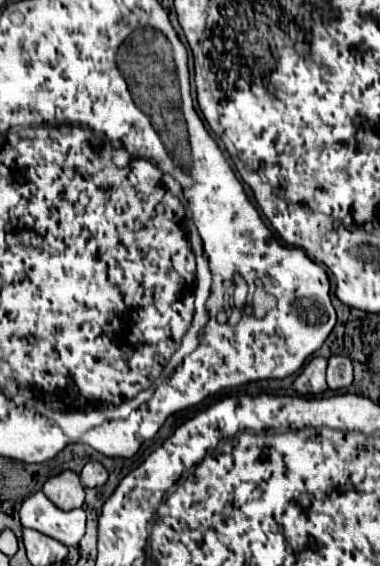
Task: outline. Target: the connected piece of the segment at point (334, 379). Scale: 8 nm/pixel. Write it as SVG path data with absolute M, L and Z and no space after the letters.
M344 355L328 359L328 387L332 391L346 389L352 383L352 363Z

